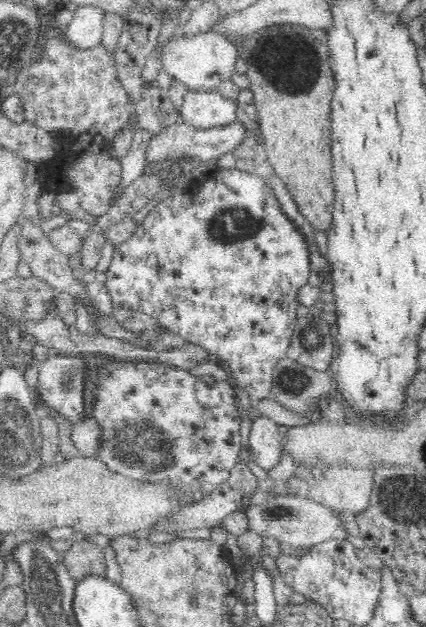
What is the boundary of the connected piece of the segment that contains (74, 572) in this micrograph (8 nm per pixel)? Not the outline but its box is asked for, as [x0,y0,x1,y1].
[63,540,107,587]

